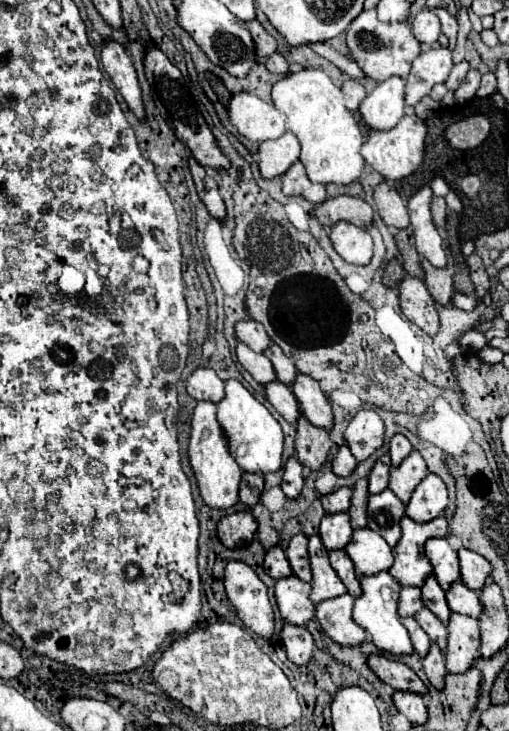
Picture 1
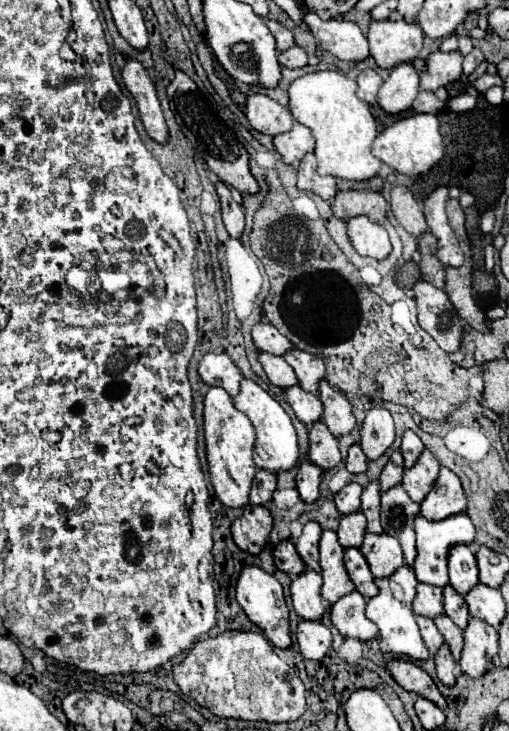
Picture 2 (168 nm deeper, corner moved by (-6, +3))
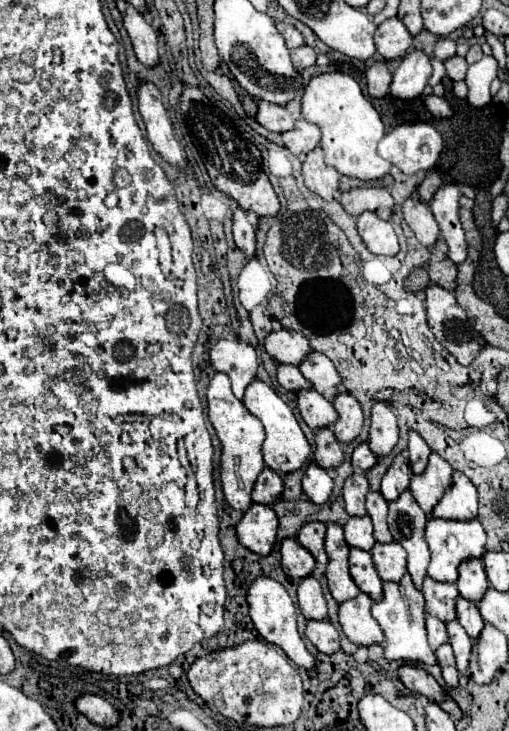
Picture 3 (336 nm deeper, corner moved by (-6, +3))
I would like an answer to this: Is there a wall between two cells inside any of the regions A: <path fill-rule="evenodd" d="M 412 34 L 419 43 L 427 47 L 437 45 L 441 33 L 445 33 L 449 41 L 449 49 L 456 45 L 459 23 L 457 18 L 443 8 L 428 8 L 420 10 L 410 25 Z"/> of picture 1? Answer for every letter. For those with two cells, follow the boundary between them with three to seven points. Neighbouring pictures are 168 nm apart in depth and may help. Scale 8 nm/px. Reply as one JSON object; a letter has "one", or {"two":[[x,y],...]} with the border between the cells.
{"A":{"two":[[431,8],[430,10],[439,20],[441,32]]}}

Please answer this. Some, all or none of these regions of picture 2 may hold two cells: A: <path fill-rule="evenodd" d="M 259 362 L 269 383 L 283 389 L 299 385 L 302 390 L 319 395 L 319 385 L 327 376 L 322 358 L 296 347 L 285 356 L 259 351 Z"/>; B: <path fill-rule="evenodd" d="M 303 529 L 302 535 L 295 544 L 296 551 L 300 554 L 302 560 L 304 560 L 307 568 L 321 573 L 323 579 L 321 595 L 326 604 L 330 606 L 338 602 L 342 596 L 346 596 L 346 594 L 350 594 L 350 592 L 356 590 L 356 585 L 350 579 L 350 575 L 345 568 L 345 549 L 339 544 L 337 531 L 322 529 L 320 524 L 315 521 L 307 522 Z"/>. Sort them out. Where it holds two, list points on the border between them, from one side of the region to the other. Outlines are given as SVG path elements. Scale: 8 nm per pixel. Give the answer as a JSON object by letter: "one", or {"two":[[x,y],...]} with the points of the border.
{"A":{"two":[[283,356],[283,359],[292,368],[299,384]]},"B":{"two":[[323,529],[318,543],[318,563],[321,572]]}}

